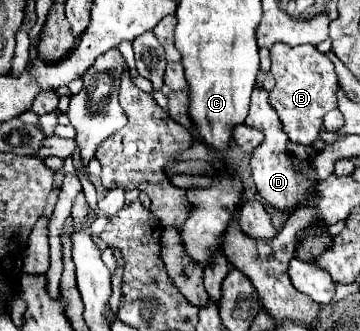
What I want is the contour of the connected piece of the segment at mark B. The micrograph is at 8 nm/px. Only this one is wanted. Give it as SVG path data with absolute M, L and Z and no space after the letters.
M276 42L270 48L270 56L270 72L276 80L276 86L272 88L268 102L276 110L282 122L282 130L288 134L290 140L298 144L312 144L314 140L318 140L324 114L336 108L338 78L334 72L334 64L330 62L330 58L326 58L326 54L318 52L318 48L310 44L290 48L282 42Z

